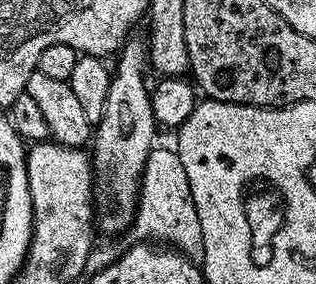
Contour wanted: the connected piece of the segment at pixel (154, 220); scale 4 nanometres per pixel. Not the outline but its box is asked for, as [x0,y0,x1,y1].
[127,146,203,260]

